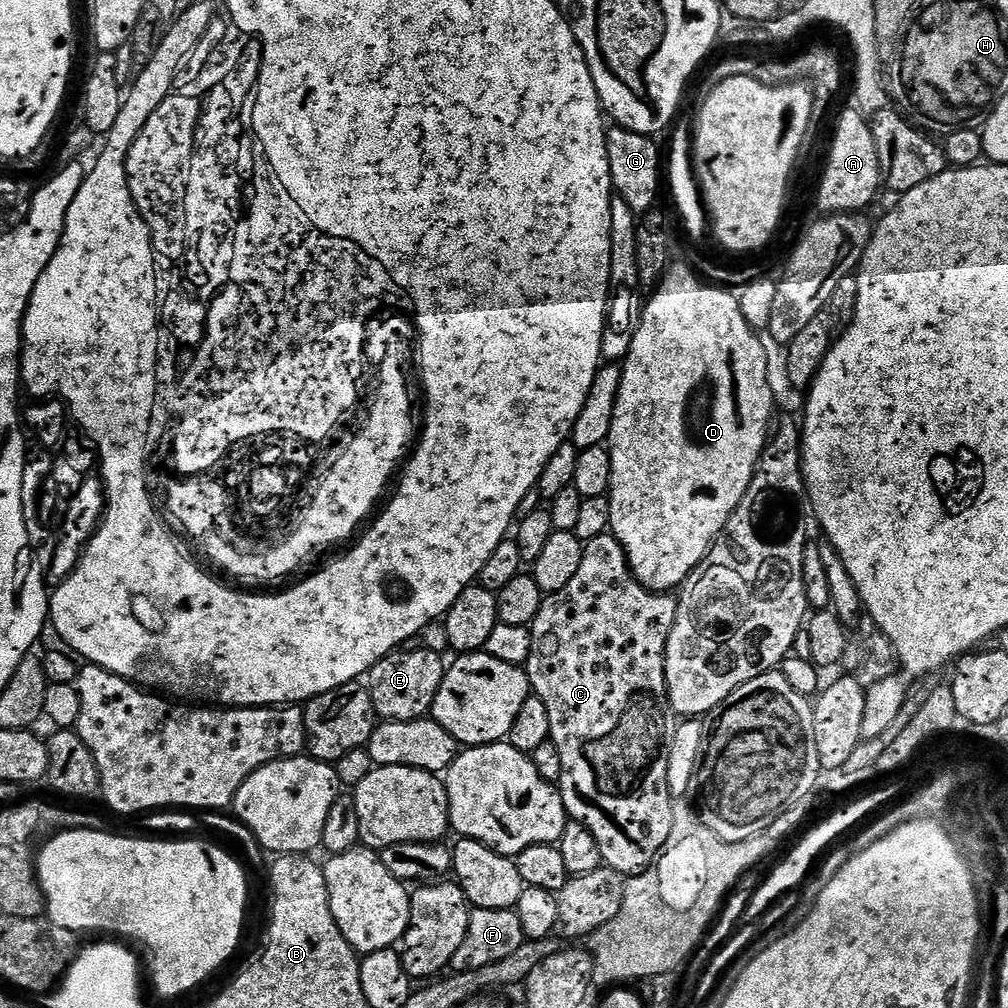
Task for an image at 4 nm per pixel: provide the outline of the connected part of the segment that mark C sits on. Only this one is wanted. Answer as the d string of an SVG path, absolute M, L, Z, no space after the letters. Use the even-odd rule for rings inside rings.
M607 531L598 538L585 543L582 562L578 565L574 578L570 578L570 583L562 586L562 590L545 595L542 610L538 610L538 618L534 618L530 626L532 649L526 665L528 687L534 695L542 698L542 703L546 706L546 714L550 714L550 741L561 755L562 770L558 787L564 809L571 819L582 822L582 826L586 826L586 830L594 834L598 842L598 850L602 850L605 865L618 870L626 878L639 877L640 873L651 868L657 856L663 853L666 838L670 838L674 801L670 794L670 786L666 786L666 766L670 758L670 746L676 733L678 717L670 706L664 673L664 655L666 654L666 642L670 638L670 630L676 621L676 601L675 595L666 592L651 592L649 588L638 582L638 578L634 578L622 546L616 541L611 531Z

